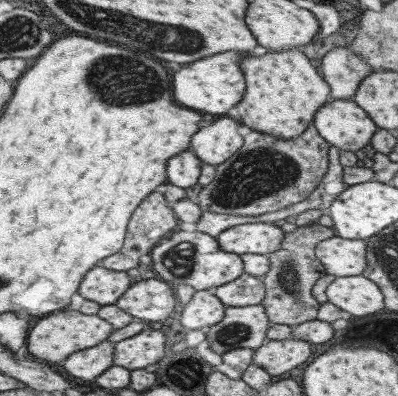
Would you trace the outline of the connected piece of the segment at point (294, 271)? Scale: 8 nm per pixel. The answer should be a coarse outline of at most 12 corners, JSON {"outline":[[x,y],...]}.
{"outline":[[317,222],[283,233],[261,281],[268,320],[314,320],[310,290],[323,266],[314,248],[333,237]]}

